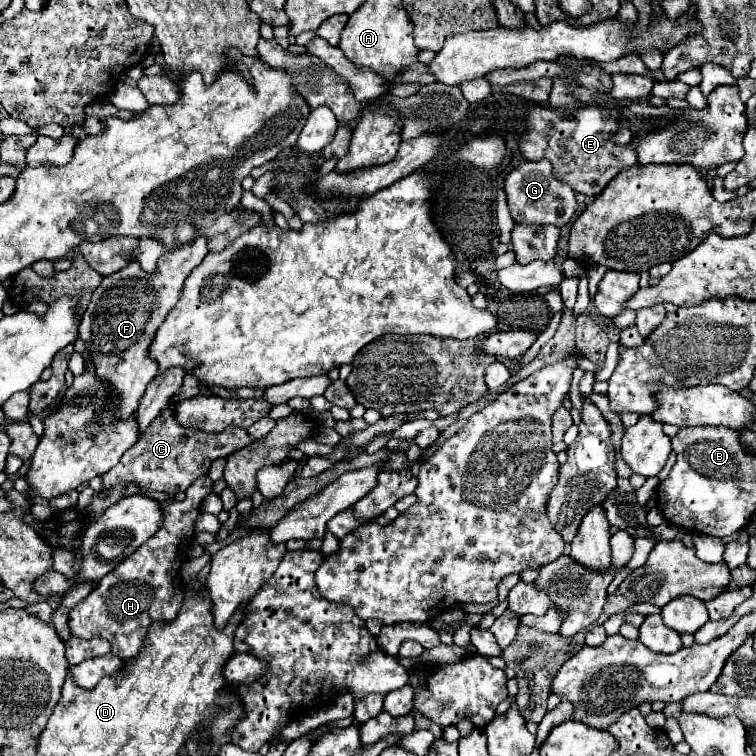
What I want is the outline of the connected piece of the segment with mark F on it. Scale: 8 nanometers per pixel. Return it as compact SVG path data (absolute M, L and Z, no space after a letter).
M197 237L189 245L167 251L161 261L157 261L157 271L153 271L153 275L145 275L141 265L133 261L125 269L103 277L101 285L93 291L79 325L79 339L91 355L97 379L111 393L109 411L115 421L129 419L137 411L145 389L157 375L157 363L147 357L149 343L169 311L177 305L185 279L207 253L209 241Z

